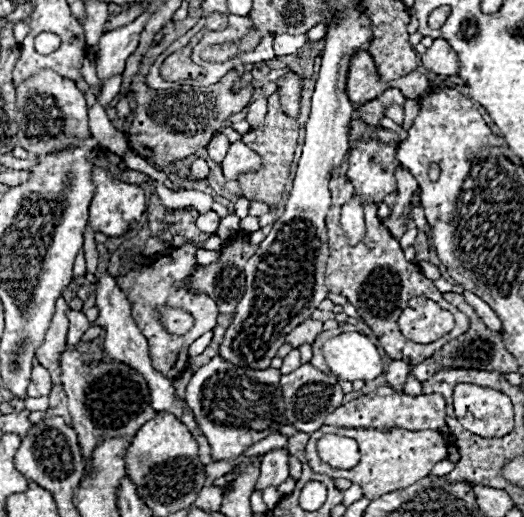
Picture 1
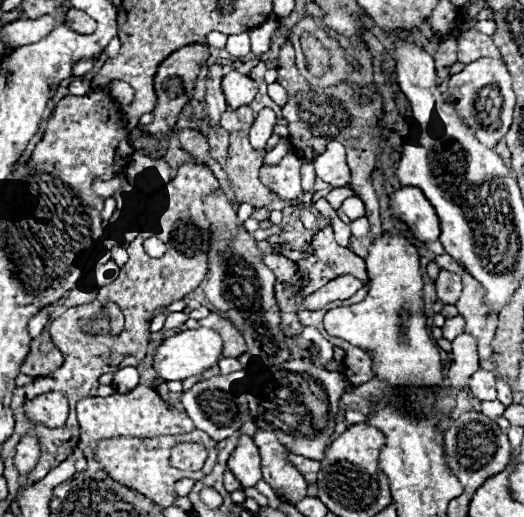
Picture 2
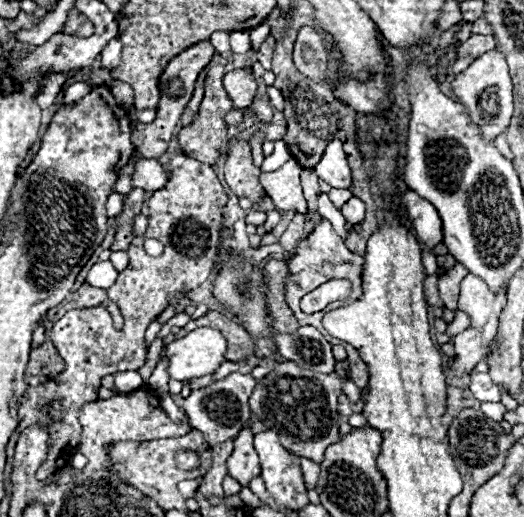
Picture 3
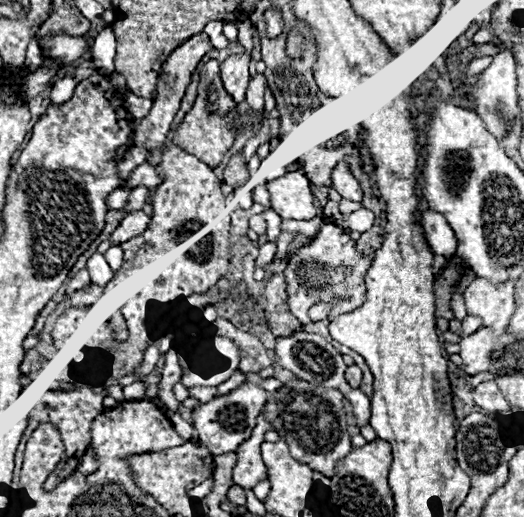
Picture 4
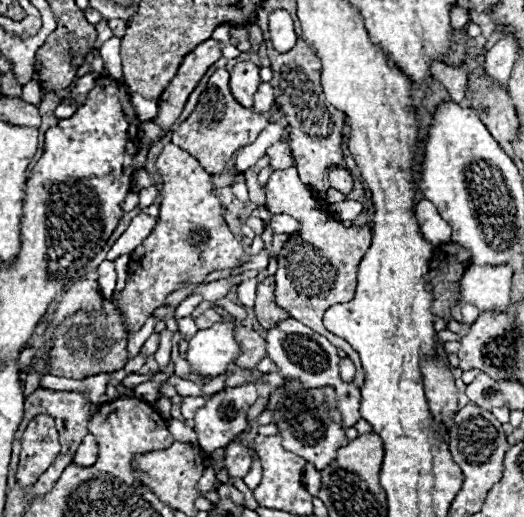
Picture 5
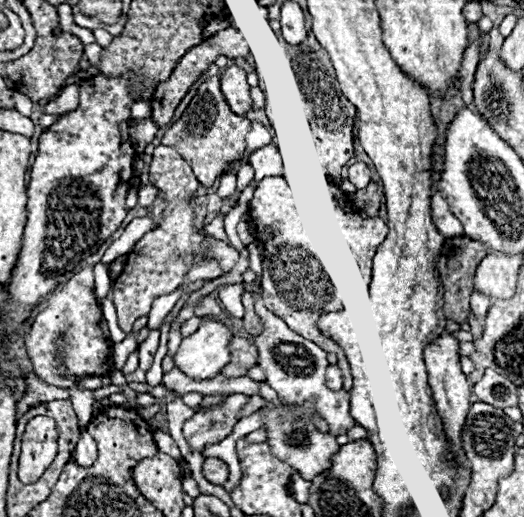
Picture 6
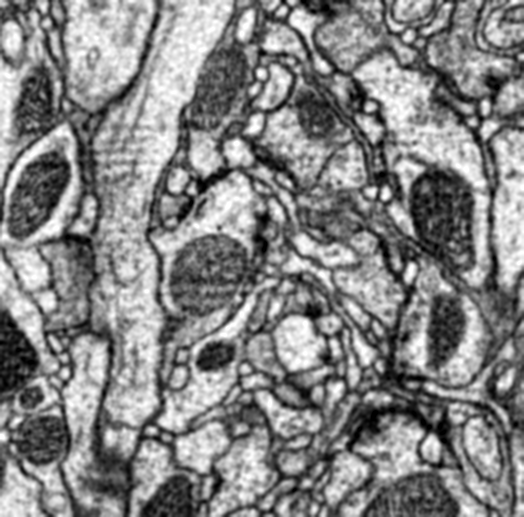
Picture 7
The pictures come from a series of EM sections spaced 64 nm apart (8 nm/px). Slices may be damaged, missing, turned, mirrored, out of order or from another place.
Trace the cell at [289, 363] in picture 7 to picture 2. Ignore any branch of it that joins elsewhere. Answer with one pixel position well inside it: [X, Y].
[191, 354]

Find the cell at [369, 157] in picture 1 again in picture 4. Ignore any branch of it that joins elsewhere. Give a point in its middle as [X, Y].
[145, 176]

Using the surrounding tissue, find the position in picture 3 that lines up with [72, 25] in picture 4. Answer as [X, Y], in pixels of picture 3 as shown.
[80, 33]

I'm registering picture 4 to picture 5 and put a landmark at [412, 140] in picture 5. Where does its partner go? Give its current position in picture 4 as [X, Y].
[422, 151]

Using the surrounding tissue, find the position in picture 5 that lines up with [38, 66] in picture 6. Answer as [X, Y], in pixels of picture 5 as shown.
[53, 60]

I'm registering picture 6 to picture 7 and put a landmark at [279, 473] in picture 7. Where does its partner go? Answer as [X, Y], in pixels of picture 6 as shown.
[224, 481]

